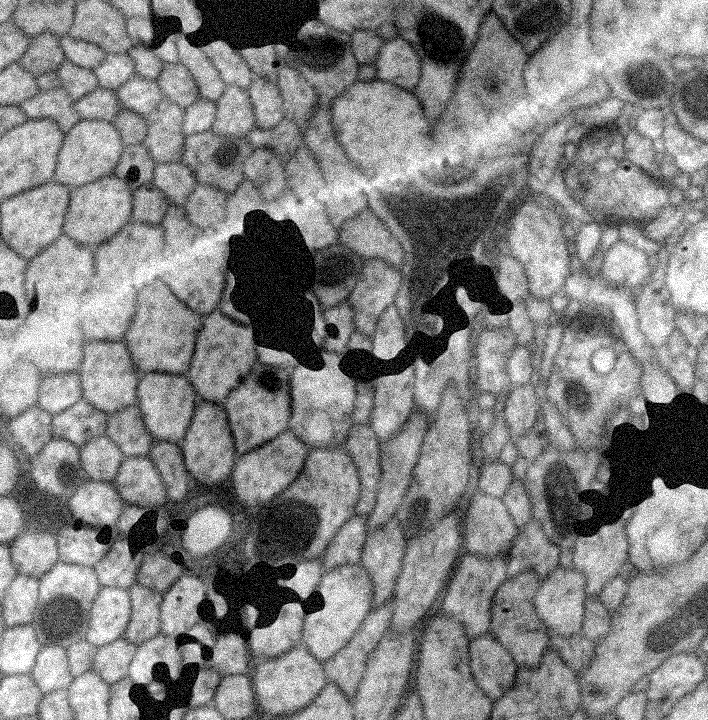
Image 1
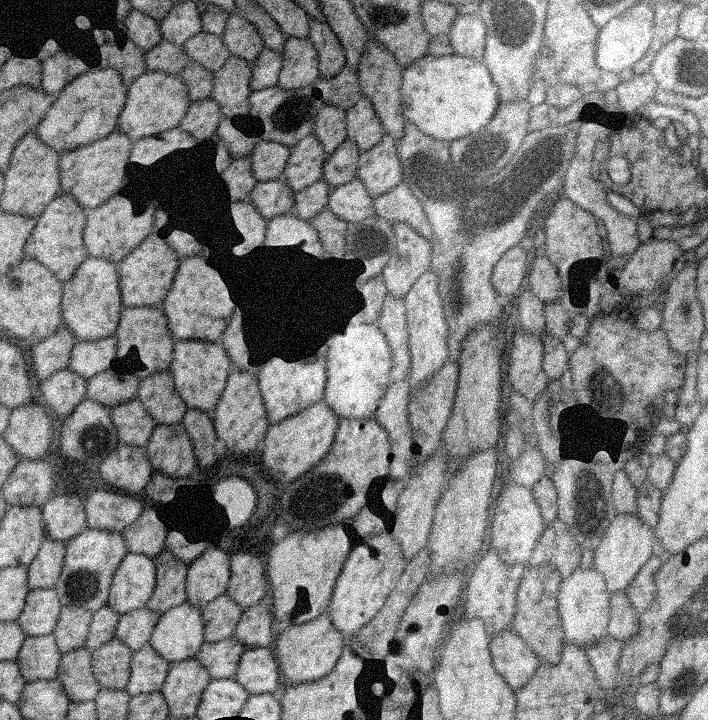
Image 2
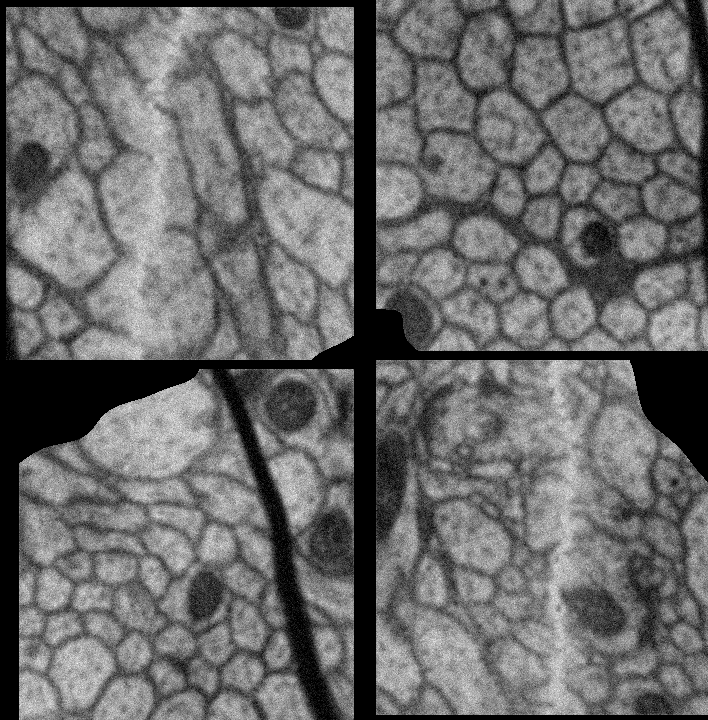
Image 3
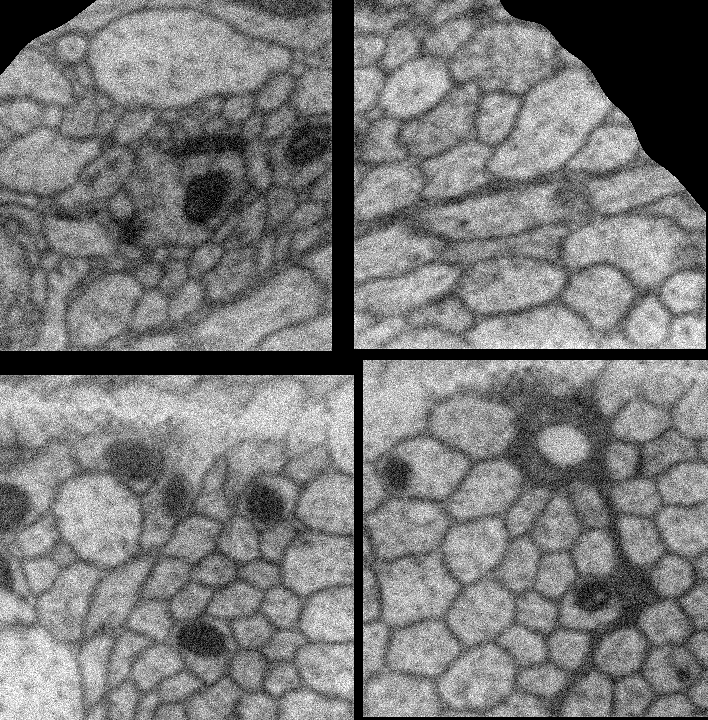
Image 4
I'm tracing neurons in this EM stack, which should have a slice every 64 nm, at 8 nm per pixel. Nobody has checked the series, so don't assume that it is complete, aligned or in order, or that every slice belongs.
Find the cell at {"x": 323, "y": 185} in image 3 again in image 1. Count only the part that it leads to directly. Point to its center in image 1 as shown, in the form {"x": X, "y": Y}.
{"x": 493, "y": 669}

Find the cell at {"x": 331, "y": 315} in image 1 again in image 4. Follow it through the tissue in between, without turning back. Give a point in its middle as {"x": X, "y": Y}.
{"x": 301, "y": 470}

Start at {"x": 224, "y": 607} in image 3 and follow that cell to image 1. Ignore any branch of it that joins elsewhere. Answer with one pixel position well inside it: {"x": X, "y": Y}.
{"x": 219, "y": 161}

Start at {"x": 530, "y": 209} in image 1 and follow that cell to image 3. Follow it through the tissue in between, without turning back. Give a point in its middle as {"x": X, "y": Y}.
{"x": 473, "y": 540}

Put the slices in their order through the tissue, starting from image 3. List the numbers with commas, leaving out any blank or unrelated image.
3, 4, 2, 1

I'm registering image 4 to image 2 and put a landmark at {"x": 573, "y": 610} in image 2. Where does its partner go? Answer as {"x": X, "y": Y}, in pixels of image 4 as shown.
{"x": 419, "y": 101}

